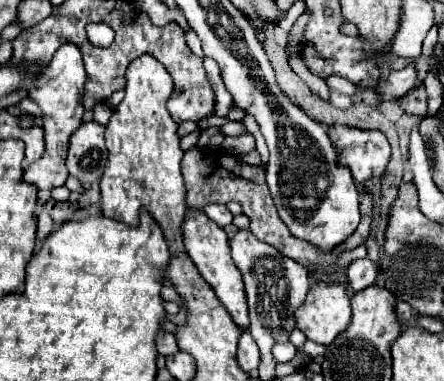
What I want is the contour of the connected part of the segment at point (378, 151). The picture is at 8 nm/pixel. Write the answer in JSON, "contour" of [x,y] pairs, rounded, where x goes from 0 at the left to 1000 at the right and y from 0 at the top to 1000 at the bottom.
{"contour":[[[759,333],[764,428],[791,444],[804,486],[858,465],[881,407],[872,360],[858,344],[818,344],[791,333]]]}

